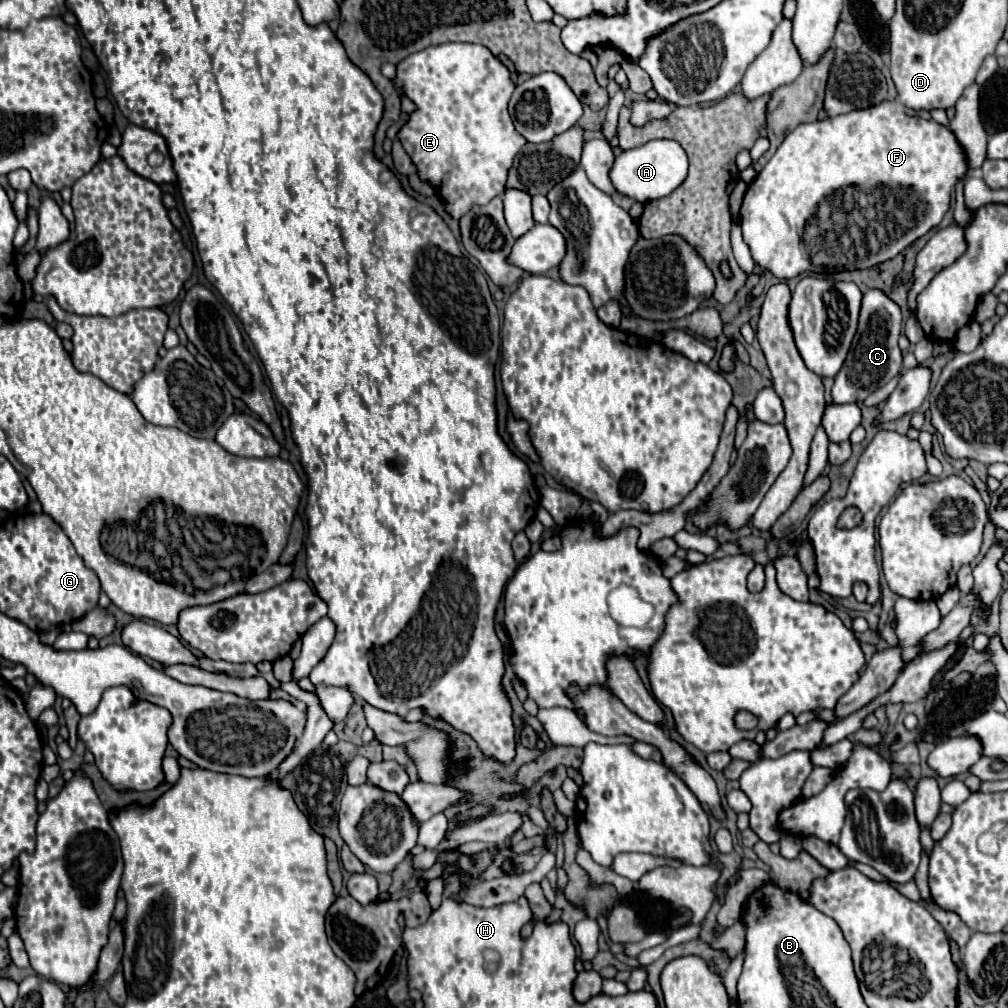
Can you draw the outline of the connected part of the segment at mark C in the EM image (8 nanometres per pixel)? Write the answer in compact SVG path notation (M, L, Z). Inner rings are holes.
M878 289L866 291L858 319L858 331L832 387L834 403L862 403L870 393L884 387L902 371L902 351L898 347L900 329L902 329L900 307L896 307L896 303L892 303L892 299L888 299Z

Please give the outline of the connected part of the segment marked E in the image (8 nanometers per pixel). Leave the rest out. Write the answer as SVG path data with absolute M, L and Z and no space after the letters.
M442 43L442 45L432 45L432 47L426 47L424 51L416 51L412 55L408 55L406 59L402 59L396 67L396 77L392 79L394 83L394 89L398 91L400 97L408 97L416 109L410 113L410 117L404 121L404 125L400 127L398 131L398 139L404 147L404 151L408 151L412 163L416 165L416 171L418 171L418 177L426 183L430 183L436 191L438 191L438 199L440 203L444 205L446 213L452 215L452 219L460 219L464 217L474 205L484 205L488 201L492 201L494 197L500 197L504 191L506 191L506 181L508 181L508 169L512 167L512 161L516 157L516 153L524 147L526 139L516 131L510 115L508 115L508 101L512 97L512 91L514 91L514 81L512 81L512 75L508 71L508 67L496 57L492 55L484 45L478 45L478 43Z

